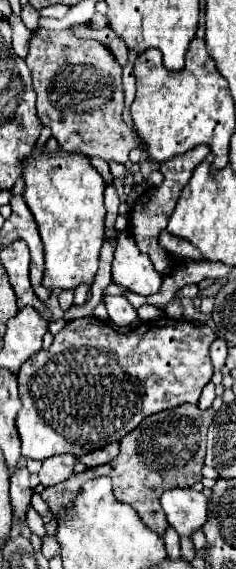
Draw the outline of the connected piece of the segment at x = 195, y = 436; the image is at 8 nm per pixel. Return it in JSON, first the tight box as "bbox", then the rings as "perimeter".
{"bbox":[41,404,215,536],"perimeter":[[[183,404],[171,410],[157,412],[149,418],[145,418],[133,432],[129,432],[121,440],[121,452],[113,462],[107,462],[97,468],[87,468],[81,474],[73,474],[67,482],[61,482],[59,486],[45,488],[41,492],[41,498],[49,504],[51,512],[63,520],[67,512],[65,510],[73,504],[77,498],[81,486],[87,480],[99,478],[99,476],[111,476],[113,480],[113,492],[115,498],[123,504],[131,504],[139,518],[159,536],[165,534],[169,522],[165,514],[161,512],[159,498],[165,490],[169,488],[191,488],[195,482],[199,482],[203,460],[205,460],[205,444],[207,444],[207,428],[213,422],[215,412],[209,410],[199,410],[197,404]]]}

